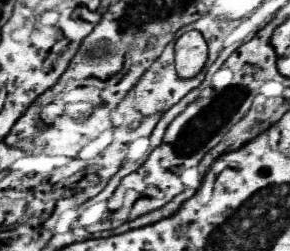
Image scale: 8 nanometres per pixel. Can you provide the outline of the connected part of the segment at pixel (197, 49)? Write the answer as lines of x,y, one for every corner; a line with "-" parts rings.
183,34
175,44
175,66
179,78
195,78
207,62
208,45
203,34

